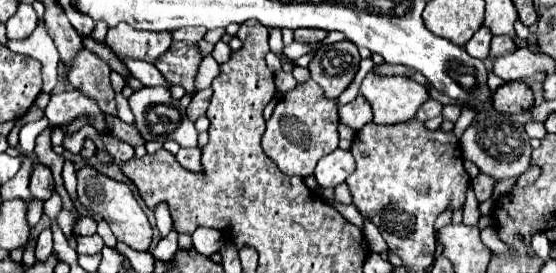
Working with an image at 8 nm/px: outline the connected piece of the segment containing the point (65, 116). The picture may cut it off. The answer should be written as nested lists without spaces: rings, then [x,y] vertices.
[[[63,91],[53,93],[49,99],[49,105],[45,107],[45,117],[49,119],[49,125],[53,127],[67,127],[79,117],[87,117],[89,125],[97,129],[97,133],[105,135],[105,115],[99,111],[97,103],[83,95],[81,91]]]

